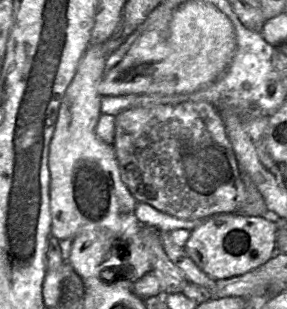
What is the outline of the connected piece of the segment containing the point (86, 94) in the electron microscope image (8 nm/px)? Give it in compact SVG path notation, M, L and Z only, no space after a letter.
M90 44L60 105L48 158L50 171L50 232L52 236L63 240L73 239L77 233L84 229L106 229L115 237L115 248L122 252L121 248L118 247L118 240L124 233L120 230L140 227L141 222L135 215L137 200L121 178L113 144L103 142L95 133L98 120L102 114L102 97L98 92L98 85L105 74L107 58L104 44Z

